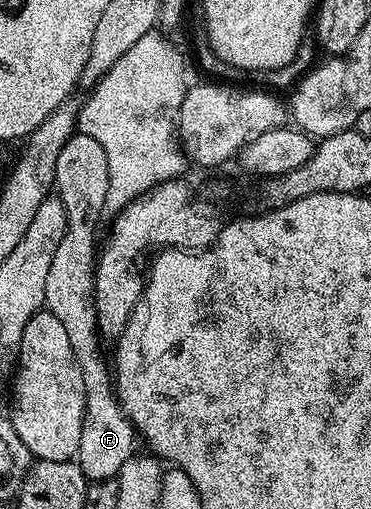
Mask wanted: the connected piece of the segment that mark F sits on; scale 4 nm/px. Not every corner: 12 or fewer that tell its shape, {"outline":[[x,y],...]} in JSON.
{"outline":[[76,133],[57,157],[65,237],[45,277],[85,385],[88,481],[137,454],[103,356],[95,264],[109,161]]}

